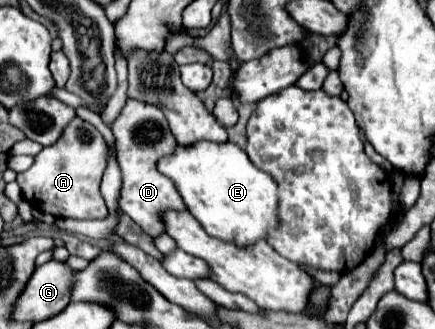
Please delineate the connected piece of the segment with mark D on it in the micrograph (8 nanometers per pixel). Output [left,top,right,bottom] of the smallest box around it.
[111,97,185,237]

